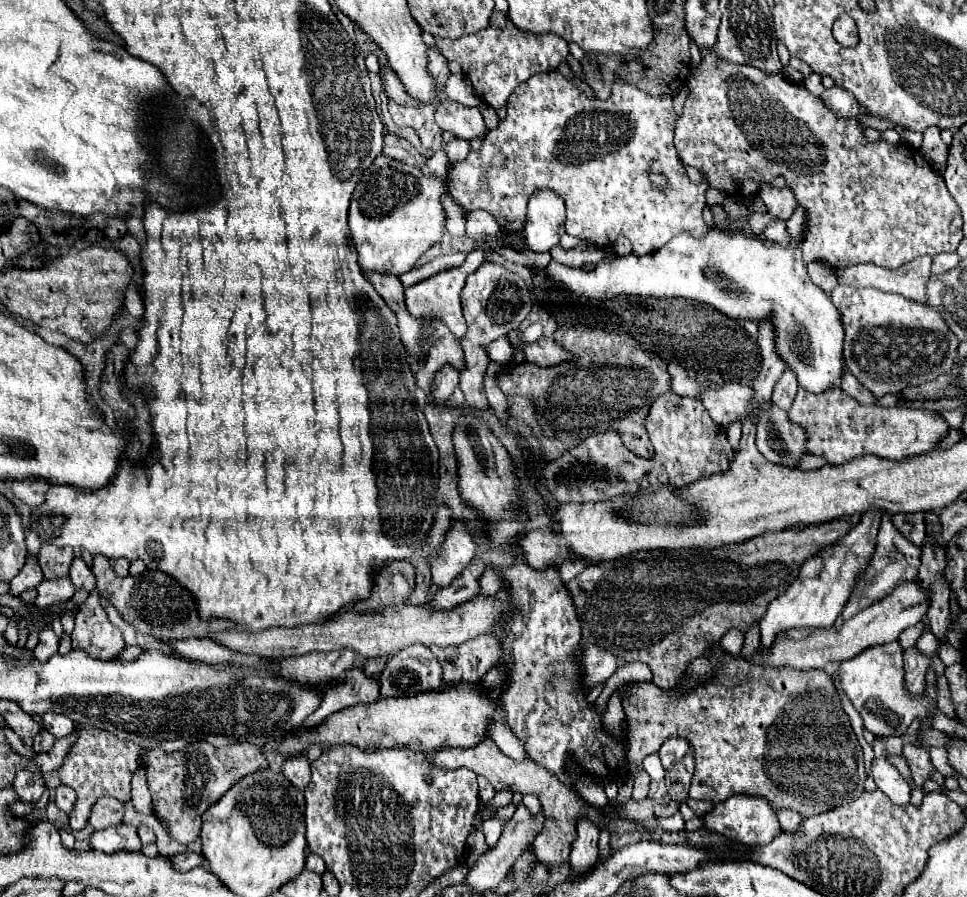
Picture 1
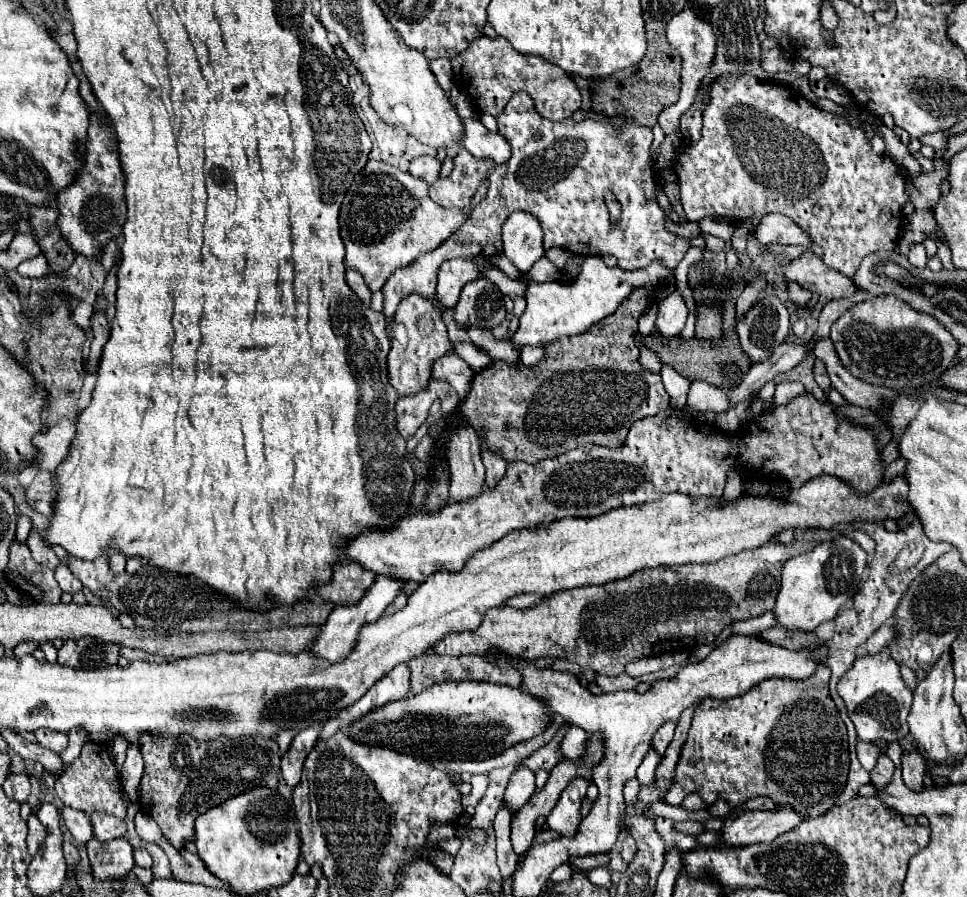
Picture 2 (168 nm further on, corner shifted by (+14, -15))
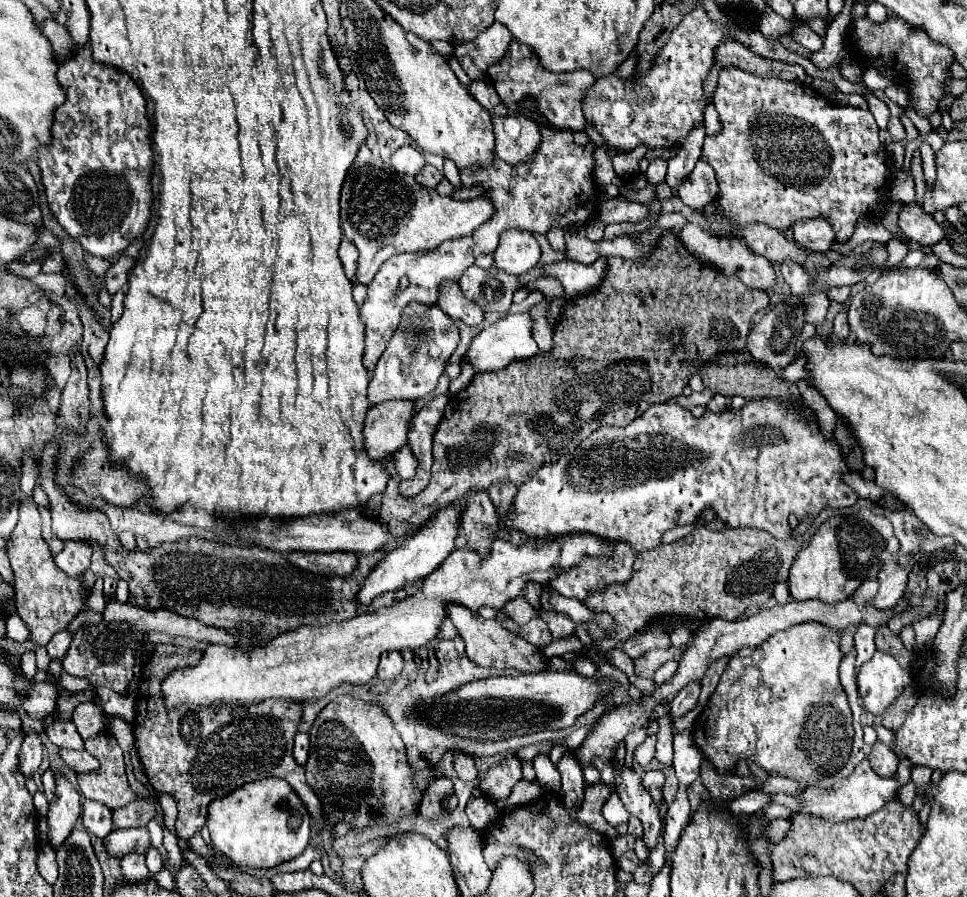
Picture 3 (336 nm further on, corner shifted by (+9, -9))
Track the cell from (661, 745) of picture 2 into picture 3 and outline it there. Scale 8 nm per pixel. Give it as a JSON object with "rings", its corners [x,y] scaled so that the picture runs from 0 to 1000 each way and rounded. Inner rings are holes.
{"rings":[[[710,764],[704,773],[700,773],[700,777],[694,781],[694,790],[692,790],[692,797],[696,799],[696,802],[700,802],[700,799],[706,799],[708,795],[713,795],[717,788],[719,788],[719,784],[721,784],[721,777],[723,777],[723,768],[725,764]]]}

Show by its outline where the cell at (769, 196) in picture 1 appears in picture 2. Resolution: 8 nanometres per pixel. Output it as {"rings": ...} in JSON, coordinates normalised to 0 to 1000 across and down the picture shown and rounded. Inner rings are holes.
{"rings":[[[796,237],[792,240],[786,251],[782,253],[782,260],[786,271],[790,273],[827,273],[827,275],[836,275],[840,273],[840,266],[836,266],[836,262],[831,262],[831,258],[827,258],[827,253],[811,242],[811,240],[805,240],[805,237]]]}

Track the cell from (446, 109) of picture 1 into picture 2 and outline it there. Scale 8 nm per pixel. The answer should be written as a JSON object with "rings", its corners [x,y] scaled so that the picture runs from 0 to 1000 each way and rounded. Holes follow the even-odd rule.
{"rings":[[[480,133],[480,155],[476,157],[490,175],[509,177],[511,182],[523,182],[527,177],[525,155],[517,148],[505,146],[496,133]]]}

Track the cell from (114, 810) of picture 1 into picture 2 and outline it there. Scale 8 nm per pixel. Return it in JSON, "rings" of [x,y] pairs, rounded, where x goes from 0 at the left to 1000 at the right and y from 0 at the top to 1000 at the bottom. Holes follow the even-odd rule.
{"rings":[[[95,906],[93,909],[97,918],[97,933],[101,938],[116,938],[130,931],[130,915],[116,911],[112,906]]]}

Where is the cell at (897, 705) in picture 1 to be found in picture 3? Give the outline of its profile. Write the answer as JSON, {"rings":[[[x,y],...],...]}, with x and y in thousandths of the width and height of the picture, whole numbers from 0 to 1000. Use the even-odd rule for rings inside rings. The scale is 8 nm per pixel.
{"rings":[[[905,726],[903,735],[892,739],[886,750],[890,784],[903,797],[913,797],[940,764],[944,764],[944,748],[932,744],[915,726]]]}

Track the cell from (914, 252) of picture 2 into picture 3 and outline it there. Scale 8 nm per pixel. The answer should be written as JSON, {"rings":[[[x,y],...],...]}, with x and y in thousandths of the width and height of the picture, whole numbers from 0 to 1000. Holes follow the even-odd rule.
{"rings":[[[940,226],[932,235],[930,253],[942,269],[950,273],[967,273],[977,266],[973,251],[961,237],[954,237],[954,233],[944,226]]]}

